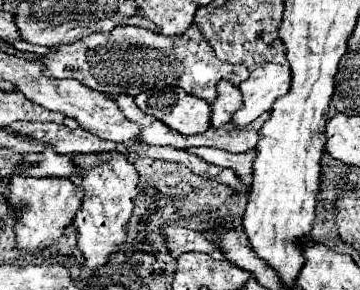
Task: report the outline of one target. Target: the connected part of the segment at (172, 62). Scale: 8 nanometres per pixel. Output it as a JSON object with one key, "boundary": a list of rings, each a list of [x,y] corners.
{"boundary":[[[191,23],[183,35],[167,37],[143,27],[121,25],[109,33],[93,33],[77,43],[51,47],[43,57],[43,75],[57,79],[77,79],[83,85],[107,93],[107,95],[139,95],[141,91],[175,85],[185,89],[189,95],[211,103],[217,97],[217,83],[221,79],[239,85],[249,77],[245,65],[229,65],[215,57],[213,47],[203,39],[199,27]]]}

